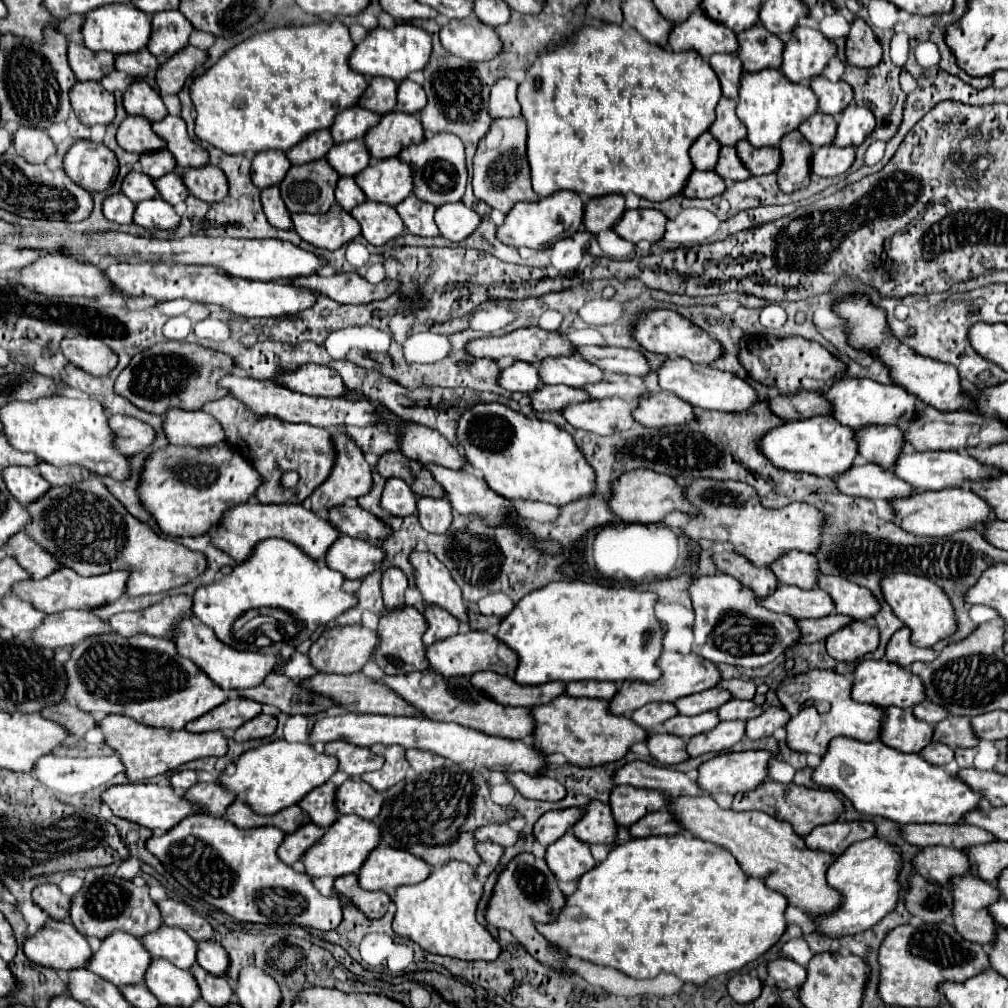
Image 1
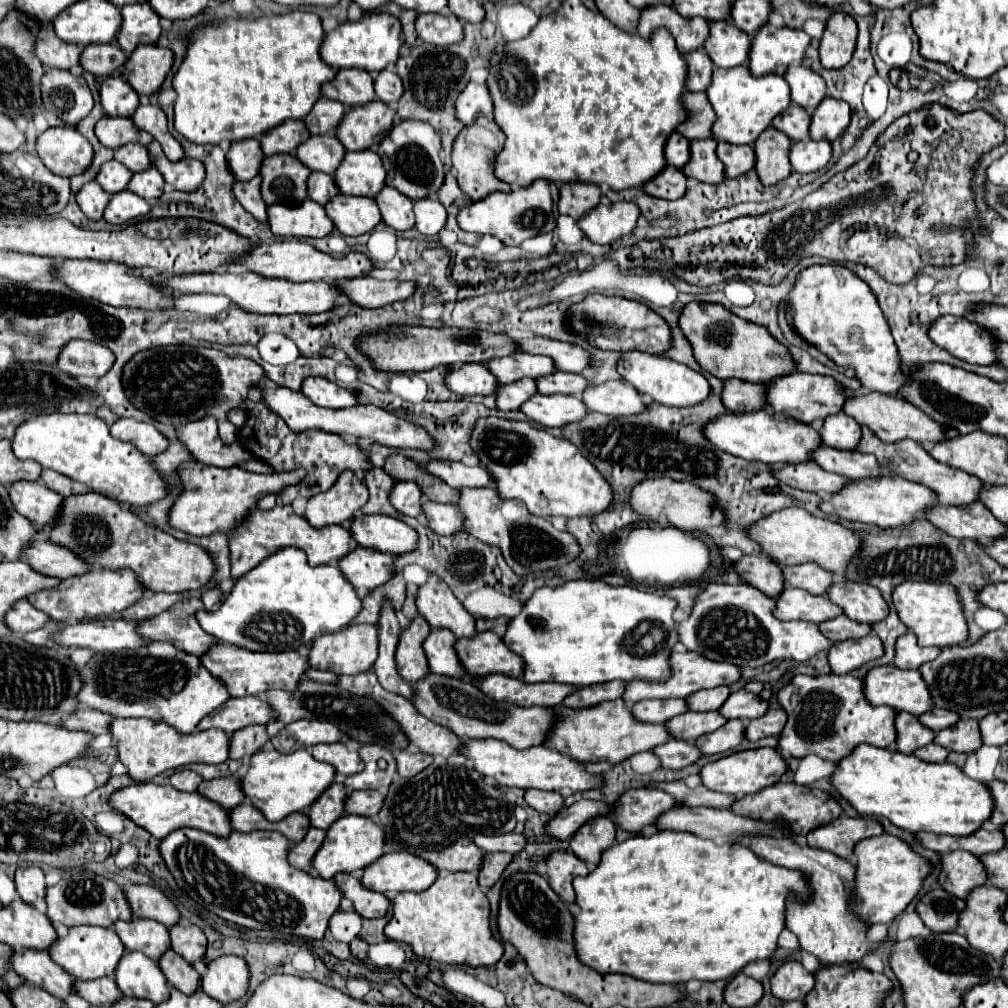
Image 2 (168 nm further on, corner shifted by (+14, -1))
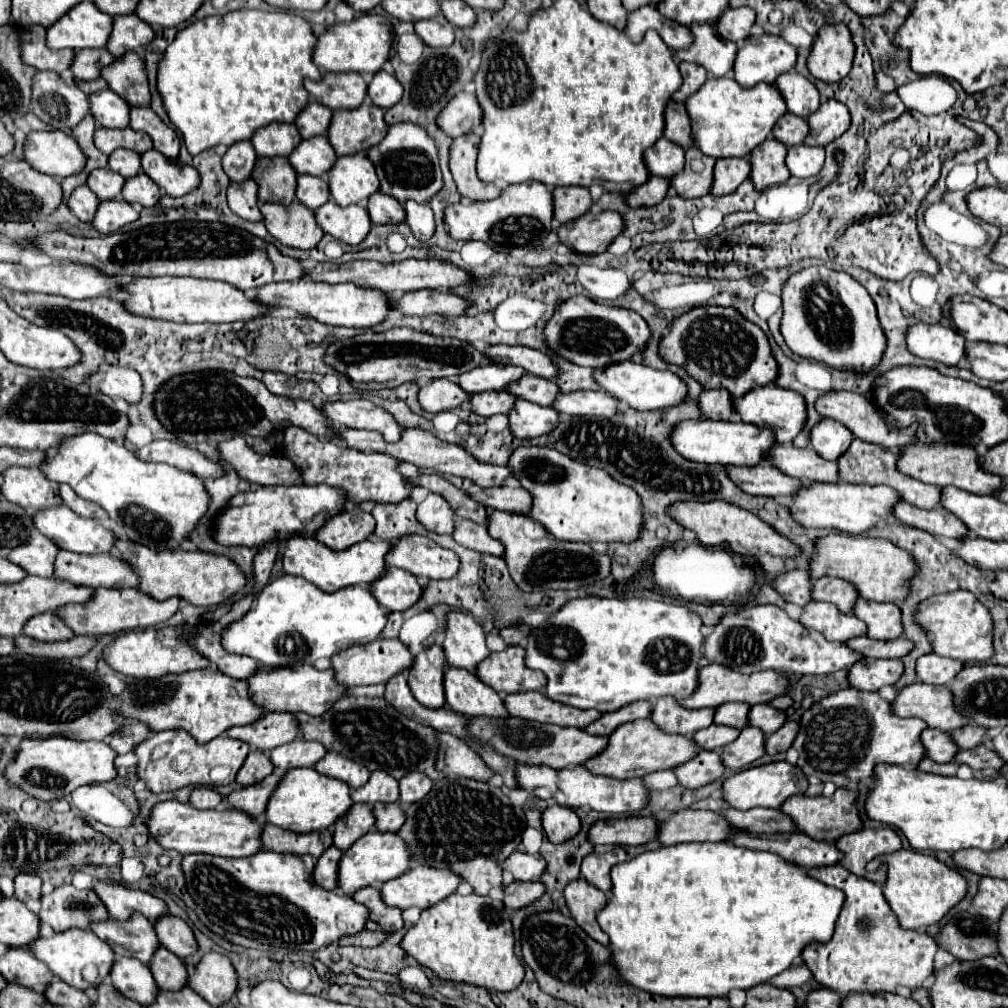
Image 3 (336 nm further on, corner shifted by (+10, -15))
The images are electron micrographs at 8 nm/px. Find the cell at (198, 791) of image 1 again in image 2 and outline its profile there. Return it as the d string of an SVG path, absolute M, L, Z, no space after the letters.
M220 777L220 779L202 781L198 791L204 797L224 805L226 809L234 809L236 805L240 805L244 801L244 791L242 791L240 777Z

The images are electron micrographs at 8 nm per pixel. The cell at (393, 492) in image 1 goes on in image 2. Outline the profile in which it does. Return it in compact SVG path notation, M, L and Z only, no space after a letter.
M398 481L396 487L392 489L390 501L400 513L410 515L410 517L420 517L424 513L422 495L424 493L422 493L418 483L414 483L414 481Z

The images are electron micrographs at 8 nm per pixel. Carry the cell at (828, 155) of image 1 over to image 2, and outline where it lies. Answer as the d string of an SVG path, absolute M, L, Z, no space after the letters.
M802 139L802 141L794 141L790 147L790 163L798 173L820 171L828 165L830 157L832 157L830 141Z

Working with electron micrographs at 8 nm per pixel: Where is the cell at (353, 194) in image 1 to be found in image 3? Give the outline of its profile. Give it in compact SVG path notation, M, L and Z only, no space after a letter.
M298 175L298 189L296 189L296 197L312 211L316 211L316 207L322 207L328 199L330 199L330 189L328 183L320 177L312 177L312 175Z

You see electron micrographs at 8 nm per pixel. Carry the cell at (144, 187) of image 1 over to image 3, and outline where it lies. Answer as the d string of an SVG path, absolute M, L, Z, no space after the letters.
M96 169L88 175L88 187L102 199L102 201L108 201L108 199L116 199L124 187L124 177L122 175L116 175L116 171L112 169Z

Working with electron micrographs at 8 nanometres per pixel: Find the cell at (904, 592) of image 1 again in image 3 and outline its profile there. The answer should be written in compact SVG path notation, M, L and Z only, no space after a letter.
M952 591L926 599L914 611L914 621L932 637L932 653L936 655L964 663L984 663L994 653L990 613L970 591Z

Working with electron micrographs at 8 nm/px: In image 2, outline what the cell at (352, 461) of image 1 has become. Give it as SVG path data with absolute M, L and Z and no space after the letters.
M342 473L332 489L308 499L306 519L314 527L350 523L368 501L366 485L354 473Z

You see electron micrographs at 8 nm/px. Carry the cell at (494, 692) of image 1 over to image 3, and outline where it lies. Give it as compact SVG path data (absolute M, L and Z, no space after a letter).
M540 691L528 693L512 693L504 699L504 705L512 717L540 721L540 723L554 723L560 727L578 727L584 729L594 719L600 717L598 711L580 711L576 707L564 707L548 699Z

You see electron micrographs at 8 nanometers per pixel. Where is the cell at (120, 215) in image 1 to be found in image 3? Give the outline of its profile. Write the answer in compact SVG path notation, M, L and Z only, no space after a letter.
M86 185L84 187L78 187L70 201L68 201L68 207L70 211L84 223L92 223L92 215L96 213L96 207L100 205L100 199L96 193L92 193Z

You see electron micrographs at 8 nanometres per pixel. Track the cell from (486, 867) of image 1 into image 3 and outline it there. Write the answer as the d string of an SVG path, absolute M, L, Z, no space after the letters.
M512 881L512 883L504 885L504 907L512 911L512 909L518 909L518 907L530 905L542 893L544 893L544 885L540 881L532 881L532 883Z

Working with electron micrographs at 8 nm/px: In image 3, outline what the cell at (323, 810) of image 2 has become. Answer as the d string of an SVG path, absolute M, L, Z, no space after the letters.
M354 803L348 809L348 815L342 815L334 823L334 833L332 841L338 849L346 851L356 839L360 839L364 833L368 833L374 827L374 817L372 817L372 805L366 803Z

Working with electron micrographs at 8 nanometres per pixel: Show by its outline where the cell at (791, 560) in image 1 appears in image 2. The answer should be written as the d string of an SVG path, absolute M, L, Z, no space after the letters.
M802 563L802 565L784 567L784 577L786 577L786 585L800 587L800 589L806 589L816 595L826 595L826 591L834 583L832 573L828 573L826 569L822 569L816 563Z

